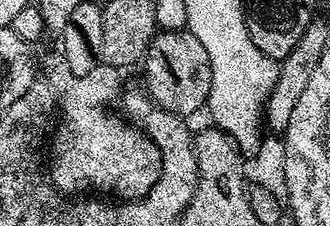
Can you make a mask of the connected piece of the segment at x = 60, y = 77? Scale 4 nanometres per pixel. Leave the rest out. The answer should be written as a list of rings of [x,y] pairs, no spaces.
[[[57,49],[49,52],[42,61],[40,59],[39,67],[42,76],[55,92],[59,106],[59,120],[61,119],[60,123],[58,120],[56,124],[49,145],[47,170],[51,180],[65,187],[69,195],[76,194],[76,191],[89,191],[95,188],[105,192],[102,194],[112,195],[122,200],[142,200],[144,195],[156,185],[160,171],[163,170],[162,153],[142,129],[107,107],[106,103],[113,100],[115,95],[117,97],[120,92],[122,77],[120,70],[100,62],[88,74],[75,75],[70,70],[69,63],[65,62],[63,53]]]

